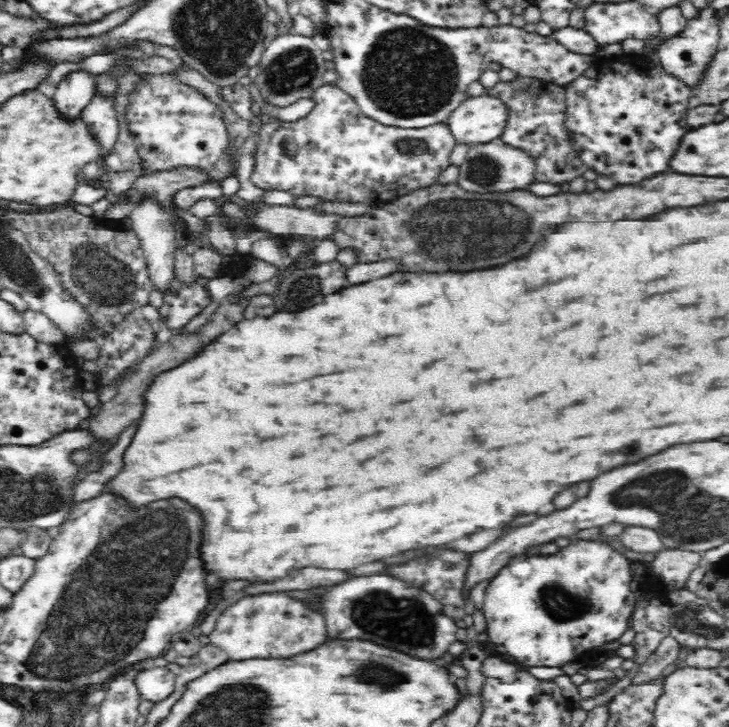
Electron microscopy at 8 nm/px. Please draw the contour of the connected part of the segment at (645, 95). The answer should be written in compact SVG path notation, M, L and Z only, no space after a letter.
M638 58L638 60L634 60L634 66L632 66L632 64L622 64L622 66L618 66L618 70L596 70L595 66L590 66L578 78L575 78L564 87L565 102L567 105L564 114L566 115L566 118L564 118L564 125L566 125L567 132L569 132L569 136L571 136L569 139L571 146L579 153L580 161L582 161L582 164L585 165L587 169L594 170L599 176L611 178L616 185L638 184L648 178L656 177L657 174L667 173L671 170L670 162L673 160L674 154L678 151L682 140L689 131L685 122L686 116L688 116L688 112L691 109L689 102L693 96L692 87L690 87L684 79L666 73L666 69L660 66L660 64L656 64L656 72L654 72L652 68L648 70L646 64L644 64L644 58Z

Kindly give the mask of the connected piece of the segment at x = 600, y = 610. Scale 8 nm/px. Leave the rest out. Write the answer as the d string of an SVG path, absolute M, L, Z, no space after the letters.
M576 540L550 556L514 556L494 578L487 581L482 611L492 642L506 646L506 652L528 666L564 666L578 660L580 652L600 648L618 640L630 628L630 615L636 604L631 590L634 580L625 556L602 542Z

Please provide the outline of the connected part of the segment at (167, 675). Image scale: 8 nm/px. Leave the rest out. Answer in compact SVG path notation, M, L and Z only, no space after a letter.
M166 667L140 669L134 676L134 685L141 699L156 703L174 692L175 675Z

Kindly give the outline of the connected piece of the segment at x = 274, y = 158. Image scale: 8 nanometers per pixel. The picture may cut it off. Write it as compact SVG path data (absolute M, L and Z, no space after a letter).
M334 83L322 84L316 87L309 96L310 100L314 102L314 108L300 120L294 120L294 122L286 122L286 120L280 120L268 112L261 112L256 116L259 119L259 128L257 130L258 136L255 136L255 142L257 146L257 156L255 170L252 174L252 183L258 185L259 188L264 190L278 189L290 192L295 197L315 196L324 202L348 202L348 203L366 203L370 207L376 207L377 203L388 204L392 203L400 196L406 196L417 188L430 186L436 183L438 176L450 166L448 163L448 155L452 151L452 148L456 146L454 137L450 131L448 131L445 123L438 123L434 126L426 126L426 128L402 128L397 126L386 126L381 122L366 116L362 112L362 109L358 106L358 103L349 94L346 94L340 87L337 87Z

